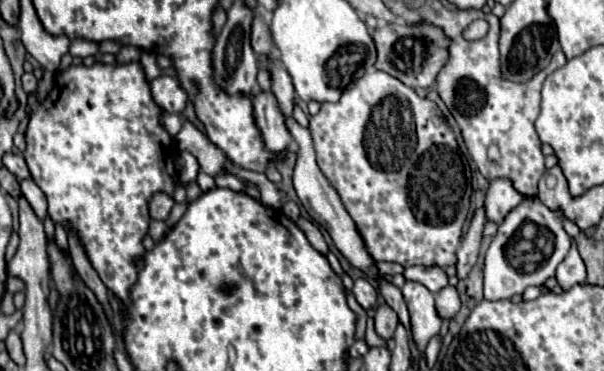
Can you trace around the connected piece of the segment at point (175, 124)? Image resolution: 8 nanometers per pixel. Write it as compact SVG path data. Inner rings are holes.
M164 112L163 116L161 116L161 122L163 122L165 129L169 132L169 134L174 136L181 130L183 124L183 115L176 112Z

